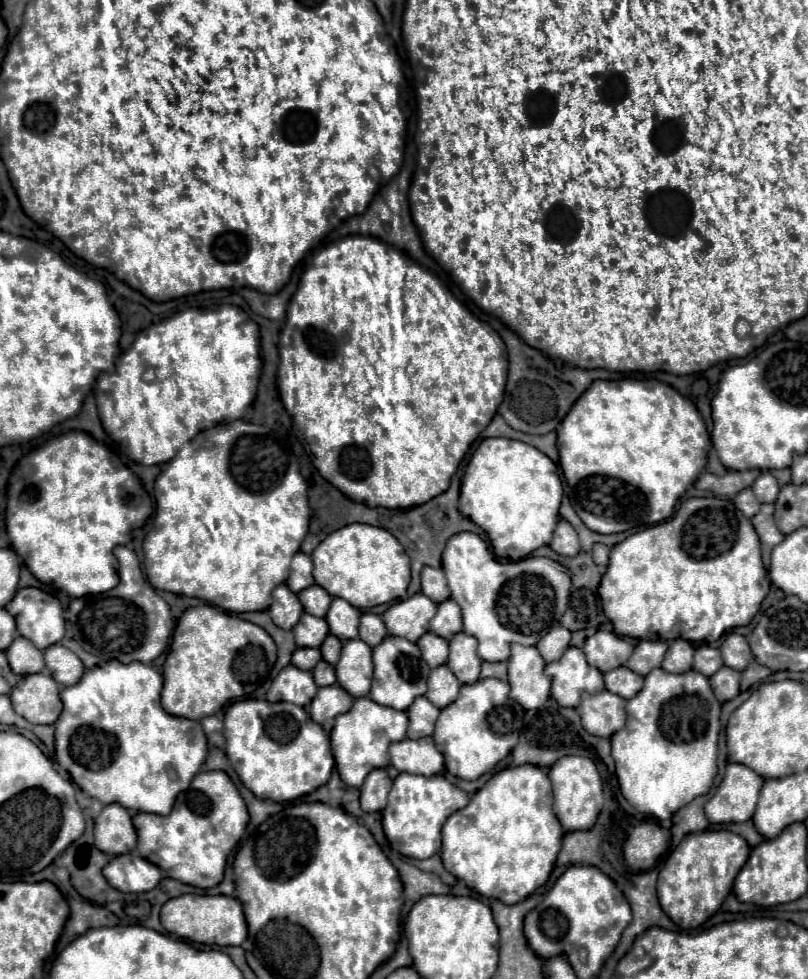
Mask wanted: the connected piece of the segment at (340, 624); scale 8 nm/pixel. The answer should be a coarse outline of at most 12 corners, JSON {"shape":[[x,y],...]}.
{"shape":[[334,598],[326,614],[330,634],[358,638],[360,610]]}

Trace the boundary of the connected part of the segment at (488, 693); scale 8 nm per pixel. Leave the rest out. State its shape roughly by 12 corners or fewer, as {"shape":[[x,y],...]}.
{"shape":[[508,682],[464,684],[440,710],[434,742],[446,770],[476,780],[516,746],[488,712]]}

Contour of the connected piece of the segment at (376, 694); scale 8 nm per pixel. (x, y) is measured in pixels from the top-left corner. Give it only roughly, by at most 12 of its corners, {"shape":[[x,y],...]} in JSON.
{"shape":[[386,636],[372,650],[370,698],[406,710],[430,668],[416,644]]}

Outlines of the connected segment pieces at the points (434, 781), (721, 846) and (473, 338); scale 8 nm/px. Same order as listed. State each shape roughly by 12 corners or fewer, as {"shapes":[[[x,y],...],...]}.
{"shapes":[[[398,774],[382,812],[392,848],[440,852],[440,828],[470,802],[442,774]],[[728,830],[686,834],[658,874],[682,930],[706,922],[750,854]],[[372,236],[280,332],[292,431],[348,498],[446,492],[508,352]]]}

